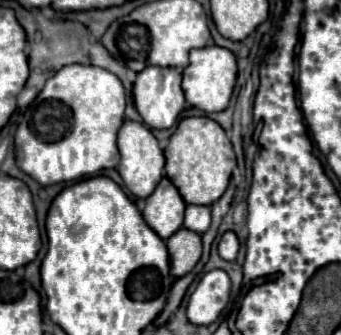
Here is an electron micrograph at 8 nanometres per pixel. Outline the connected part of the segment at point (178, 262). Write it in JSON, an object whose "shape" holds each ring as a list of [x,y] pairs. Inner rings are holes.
{"shape":[[[177,230],[169,240],[167,240],[167,250],[171,258],[171,276],[181,278],[183,274],[191,272],[193,266],[201,258],[201,236],[193,234],[191,230]]]}

